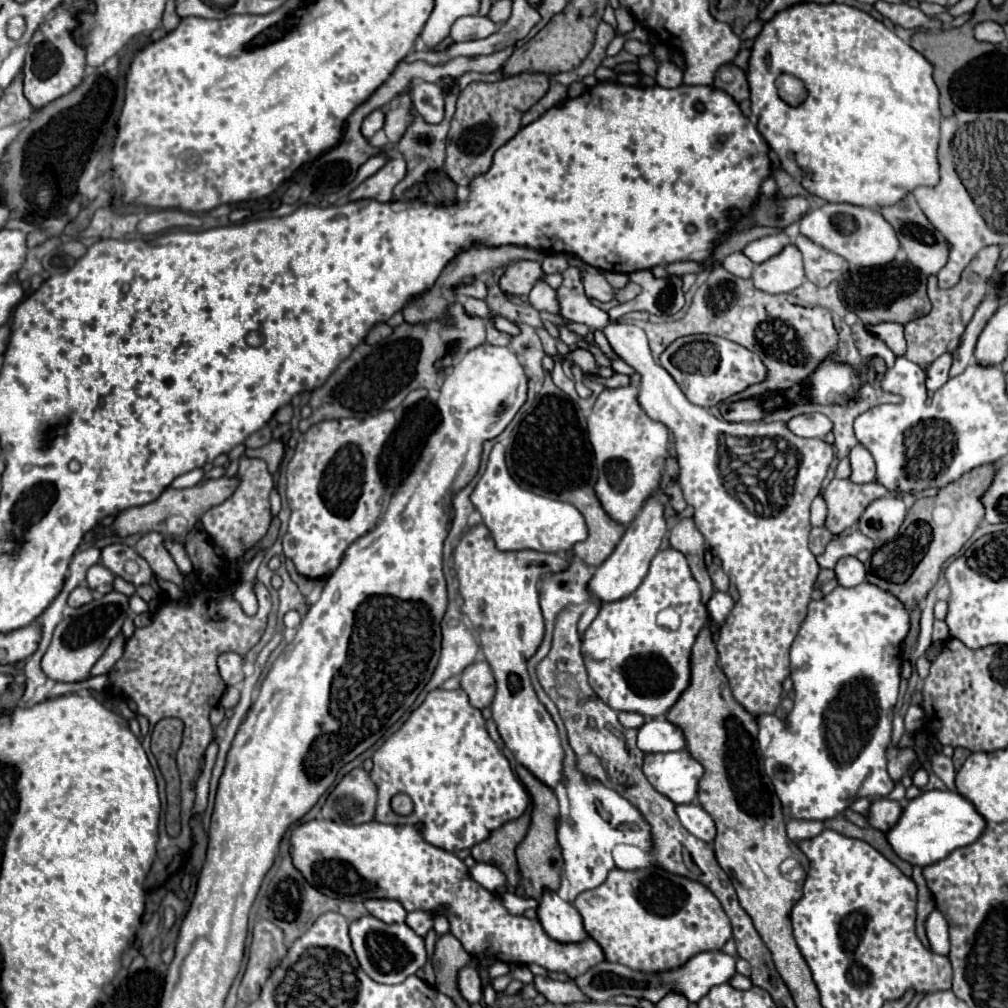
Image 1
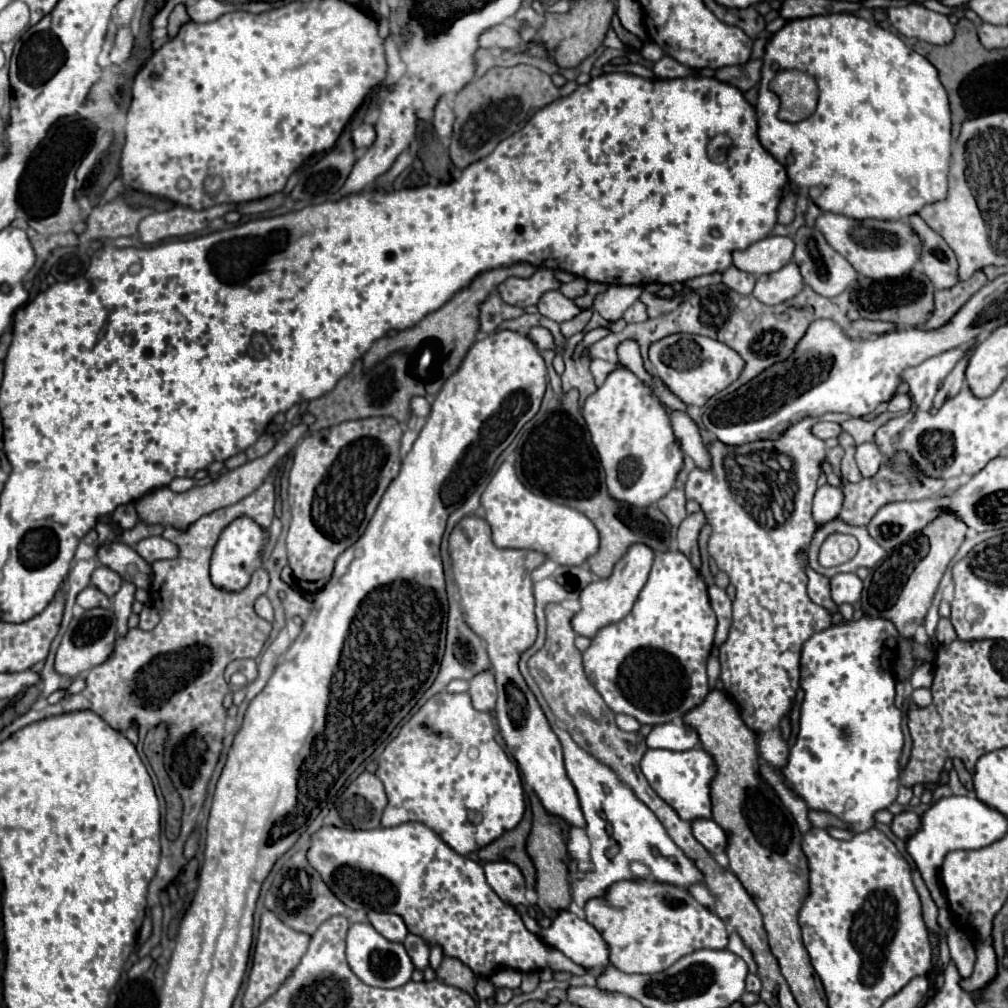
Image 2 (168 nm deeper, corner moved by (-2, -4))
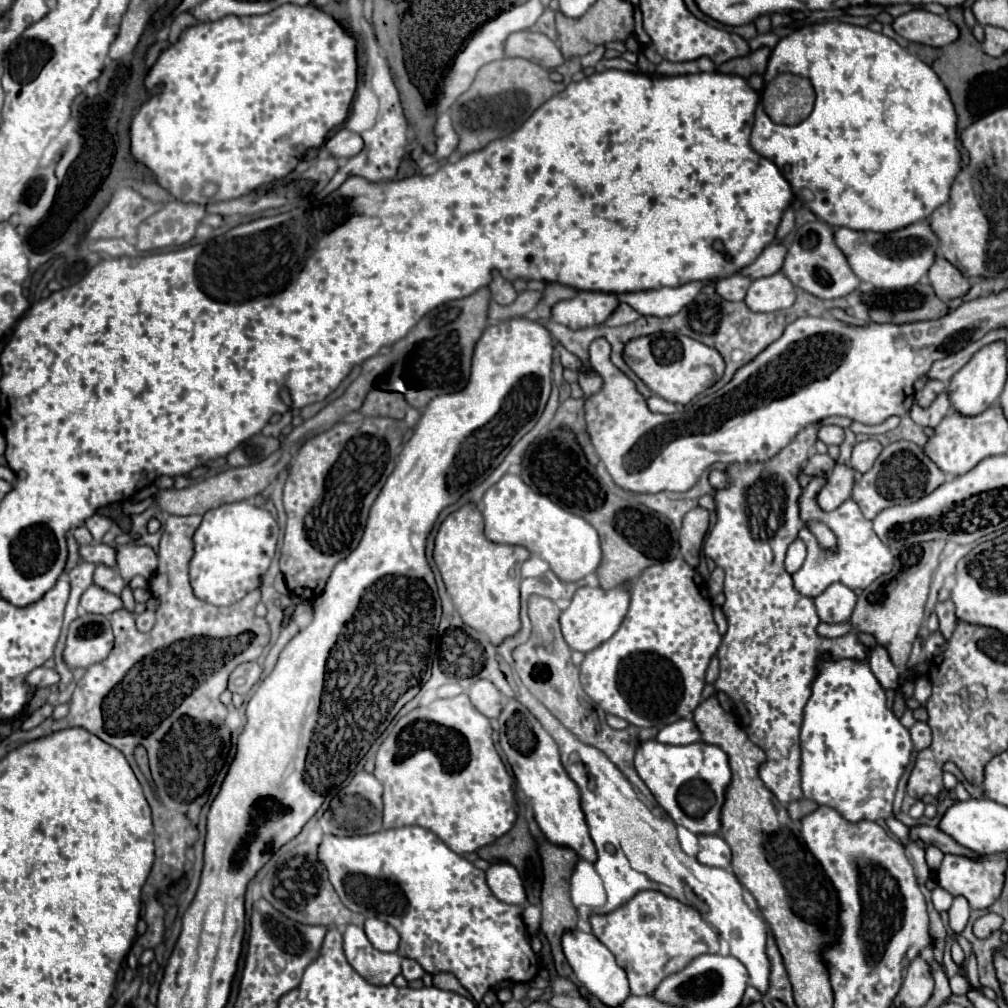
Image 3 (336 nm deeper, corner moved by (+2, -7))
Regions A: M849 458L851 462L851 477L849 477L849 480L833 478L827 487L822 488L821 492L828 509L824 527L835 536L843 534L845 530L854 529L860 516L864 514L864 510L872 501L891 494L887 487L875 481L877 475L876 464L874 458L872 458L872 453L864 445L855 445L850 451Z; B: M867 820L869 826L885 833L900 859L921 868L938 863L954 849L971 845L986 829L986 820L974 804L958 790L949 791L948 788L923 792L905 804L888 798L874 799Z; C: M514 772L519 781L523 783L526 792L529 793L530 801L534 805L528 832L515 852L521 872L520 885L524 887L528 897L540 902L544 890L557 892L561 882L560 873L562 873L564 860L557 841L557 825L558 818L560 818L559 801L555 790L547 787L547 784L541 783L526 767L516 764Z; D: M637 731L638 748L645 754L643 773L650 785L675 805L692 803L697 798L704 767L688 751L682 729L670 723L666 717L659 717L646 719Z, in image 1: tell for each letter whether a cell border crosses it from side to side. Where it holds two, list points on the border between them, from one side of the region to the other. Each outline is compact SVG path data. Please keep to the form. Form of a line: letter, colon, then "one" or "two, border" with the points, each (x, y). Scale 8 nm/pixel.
A: two, border (848, 480), (858, 483), (874, 481)
B: two, border (904, 804), (899, 818), (885, 834)
C: one
D: two, border (686, 748), (665, 752), (645, 754)

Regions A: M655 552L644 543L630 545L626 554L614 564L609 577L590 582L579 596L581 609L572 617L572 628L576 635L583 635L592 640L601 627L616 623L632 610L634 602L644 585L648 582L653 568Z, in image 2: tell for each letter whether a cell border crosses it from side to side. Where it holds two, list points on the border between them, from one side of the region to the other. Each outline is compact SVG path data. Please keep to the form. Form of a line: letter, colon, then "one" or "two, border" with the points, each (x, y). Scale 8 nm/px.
A: one

